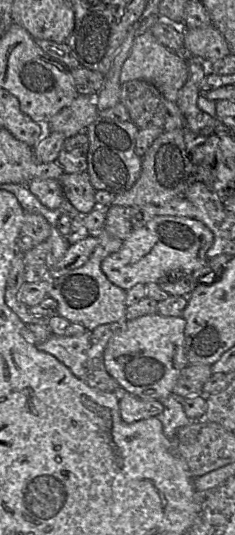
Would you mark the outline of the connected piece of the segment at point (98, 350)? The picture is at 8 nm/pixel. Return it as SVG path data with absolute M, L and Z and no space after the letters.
M121 320L108 324L99 325L82 334L72 336L51 335L46 341L35 345L38 350L51 354L67 366L71 372L88 386L106 392L113 392L116 388L122 388L108 373L104 364L104 351L108 341L118 333L127 320Z

